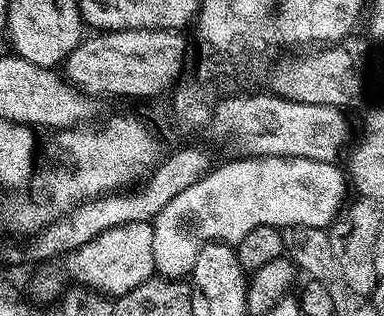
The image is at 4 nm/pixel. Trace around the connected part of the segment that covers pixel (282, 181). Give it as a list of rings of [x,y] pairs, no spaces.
[[[237,156],[234,162],[217,165],[191,188],[185,188],[152,220],[155,240],[155,271],[163,278],[184,279],[192,275],[195,256],[208,242],[235,244],[254,228],[307,227],[326,229],[337,221],[347,202],[347,176],[336,161],[320,162],[306,158],[251,158]]]

